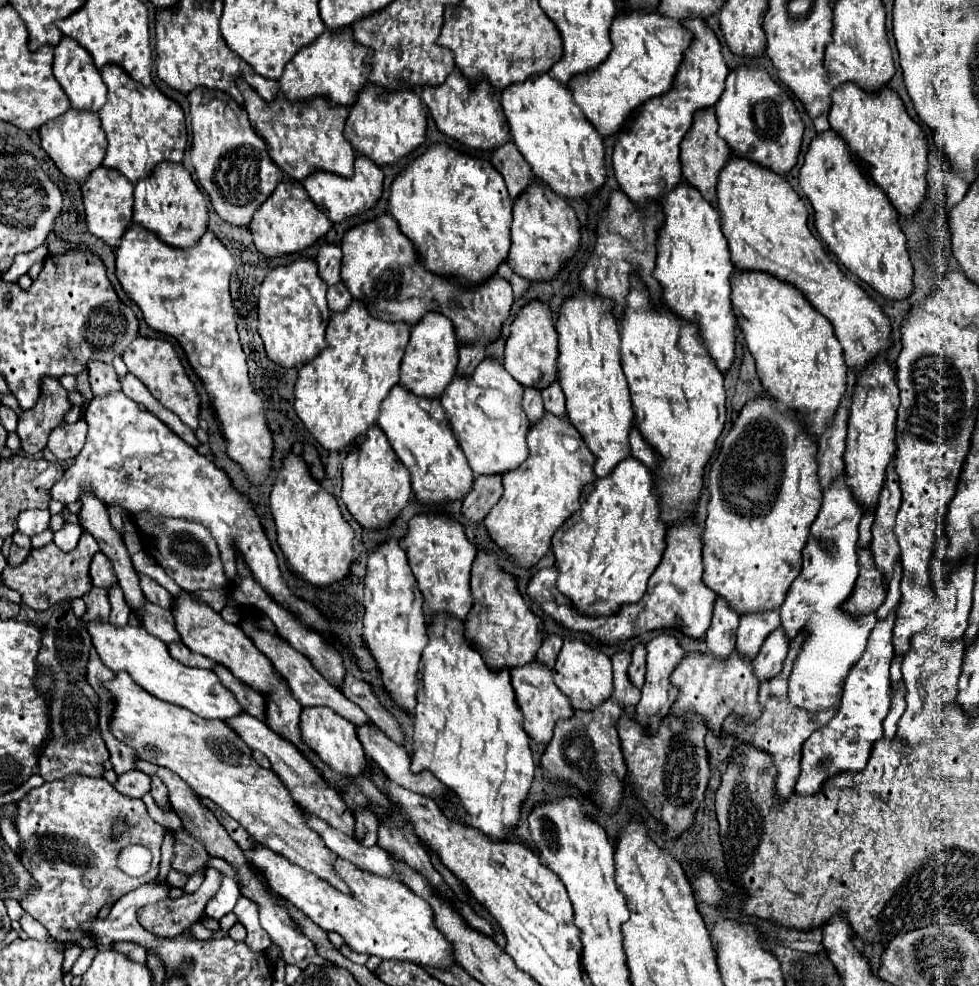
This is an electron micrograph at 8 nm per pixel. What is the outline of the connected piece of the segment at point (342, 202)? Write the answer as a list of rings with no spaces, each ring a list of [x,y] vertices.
[[[362,155],[356,157],[356,165],[354,165],[354,177],[346,179],[346,177],[338,177],[334,173],[326,173],[326,171],[318,171],[314,175],[310,175],[302,185],[308,193],[308,197],[312,199],[312,203],[328,213],[328,219],[332,223],[342,223],[348,217],[354,217],[362,211],[374,209],[378,199],[382,197],[382,169],[376,167],[376,163],[364,159]]]

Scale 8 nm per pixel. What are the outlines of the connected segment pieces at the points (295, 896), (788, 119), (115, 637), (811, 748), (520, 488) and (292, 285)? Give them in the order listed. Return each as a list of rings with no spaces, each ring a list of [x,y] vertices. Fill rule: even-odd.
[[[256,843],[256,847],[252,849],[250,863],[258,869],[270,891],[292,903],[326,933],[334,931],[342,935],[344,943],[356,953],[370,953],[382,959],[412,961],[418,965],[446,969],[454,963],[452,947],[446,939],[440,937],[440,931],[436,931],[434,927],[434,911],[392,875],[364,871],[354,863],[338,857],[334,861],[334,871],[350,889],[350,895],[344,895],[330,883],[318,879],[314,873],[300,869],[298,865],[290,863],[288,859],[260,843]]]
[[[750,65],[730,71],[726,91],[716,105],[716,117],[718,133],[730,145],[732,155],[768,167],[778,175],[790,173],[796,165],[804,133],[802,119],[782,85],[772,81],[762,67]]]
[[[106,621],[106,623],[90,623],[88,633],[102,663],[108,669],[112,669],[114,673],[118,671],[130,673],[130,677],[154,697],[186,707],[188,711],[196,713],[202,719],[232,719],[244,711],[236,701],[234,693],[222,687],[214,671],[188,667],[174,661],[168,655],[168,647],[158,637],[144,631],[144,627],[132,627],[132,625],[112,627]]]
[[[894,615],[878,621],[870,633],[866,651],[860,663],[850,671],[840,709],[836,715],[818,731],[814,731],[802,745],[802,759],[800,759],[800,777],[794,785],[794,793],[798,795],[816,795],[824,783],[844,771],[862,771],[868,763],[870,751],[878,739],[882,739],[884,729],[882,721],[890,709],[890,663],[894,657],[892,647],[892,629],[894,629]]]
[[[548,413],[544,415],[544,419],[540,419],[540,423],[536,423],[536,427],[532,427],[528,431],[528,449],[530,449],[530,457],[514,471],[508,471],[502,475],[502,483],[504,483],[504,495],[502,499],[496,503],[496,507],[492,507],[492,511],[488,513],[488,517],[484,519],[484,527],[488,531],[488,535],[492,537],[492,541],[506,551],[512,561],[518,567],[536,567],[538,561],[550,553],[550,541],[552,535],[558,531],[558,527],[576,511],[580,511],[580,493],[582,487],[592,483],[596,479],[594,475],[594,455],[588,451],[586,443],[582,441],[582,437],[578,435],[578,431],[570,425],[568,419],[556,419],[550,417]],[[564,437],[572,437],[578,441],[578,447],[574,451],[568,451],[564,447]]]
[[[298,259],[290,265],[272,269],[258,299],[258,333],[270,361],[284,369],[302,367],[310,363],[326,347],[324,333],[328,327],[330,311],[326,305],[328,285],[318,277],[318,267],[310,259]]]

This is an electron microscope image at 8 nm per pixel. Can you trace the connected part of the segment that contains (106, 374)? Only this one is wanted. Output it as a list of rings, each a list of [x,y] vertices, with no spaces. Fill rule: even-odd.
[[[88,361],[88,377],[92,383],[94,395],[106,395],[112,391],[120,391],[118,375],[110,363]]]

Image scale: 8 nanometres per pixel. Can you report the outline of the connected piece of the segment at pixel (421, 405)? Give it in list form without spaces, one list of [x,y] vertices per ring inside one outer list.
[[[396,385],[382,403],[380,429],[388,437],[398,459],[410,471],[412,493],[422,505],[446,505],[464,499],[472,491],[474,473],[452,435],[452,427],[444,415],[440,401],[416,397]]]

